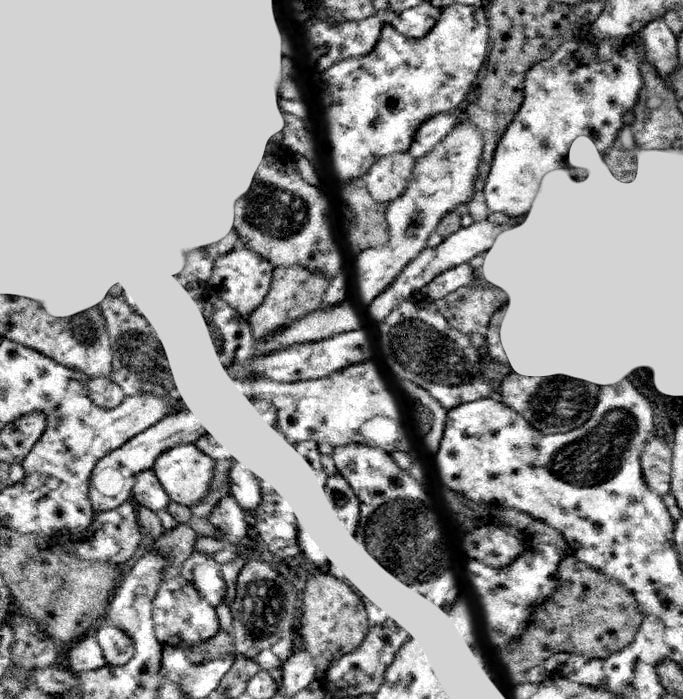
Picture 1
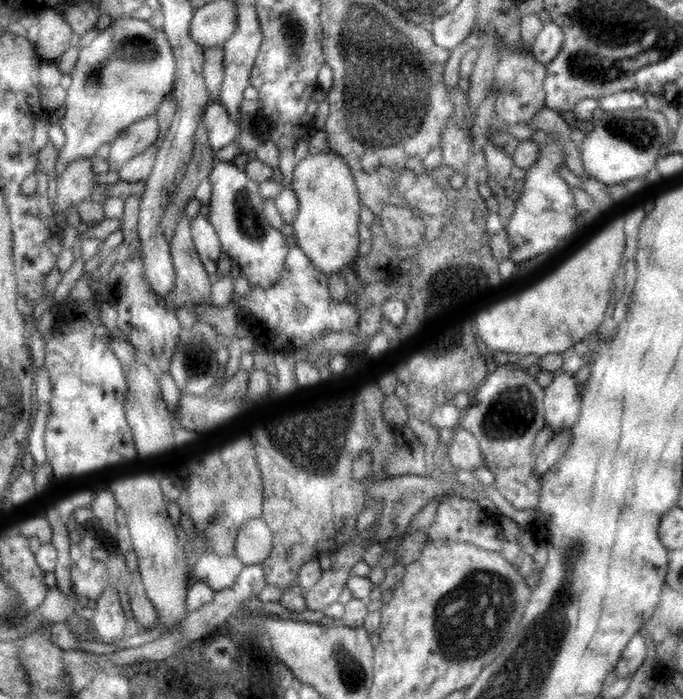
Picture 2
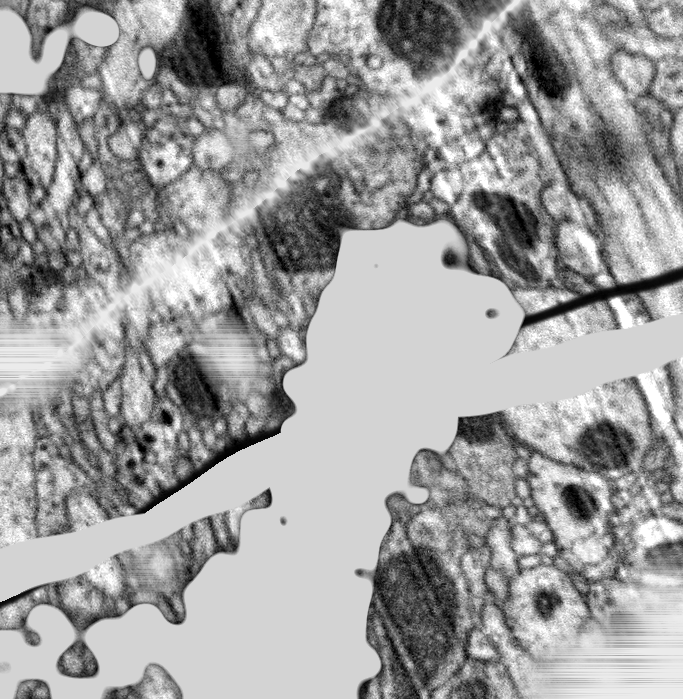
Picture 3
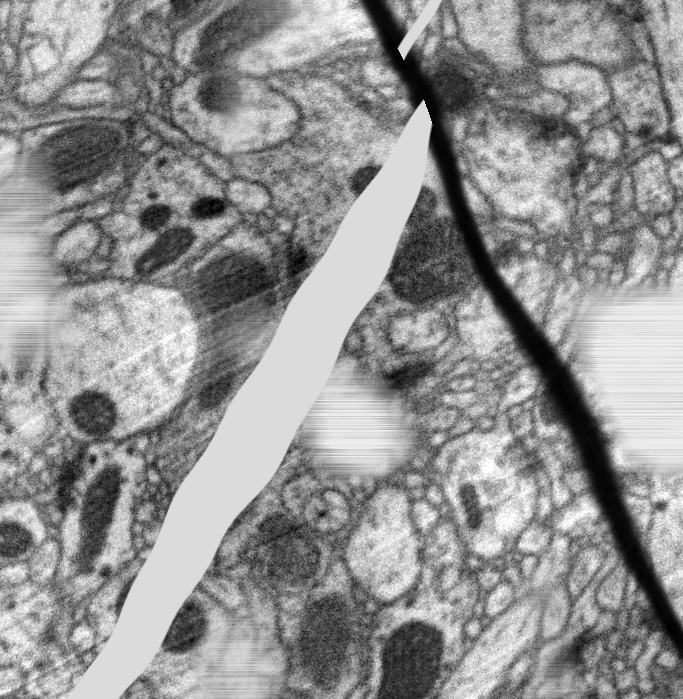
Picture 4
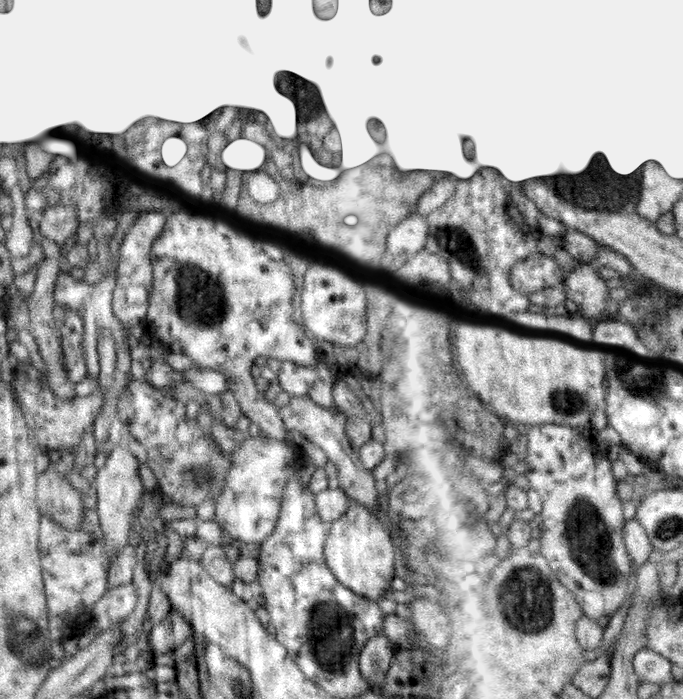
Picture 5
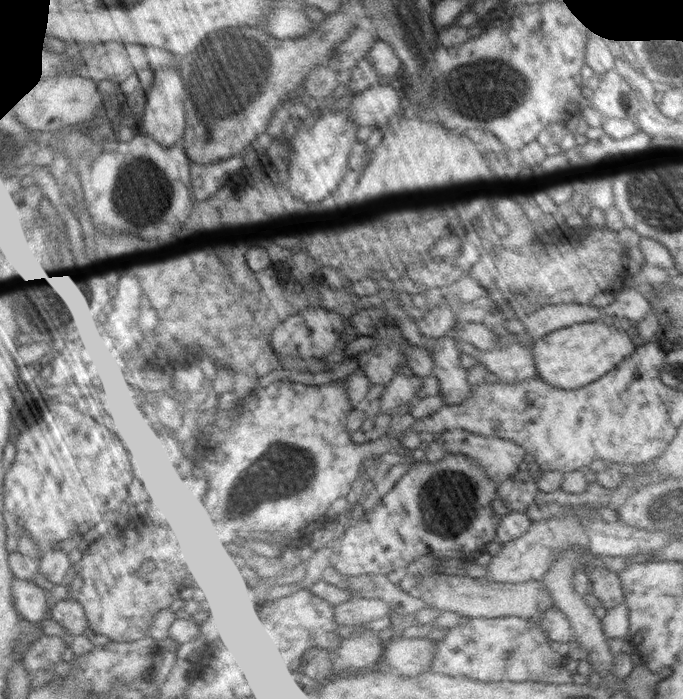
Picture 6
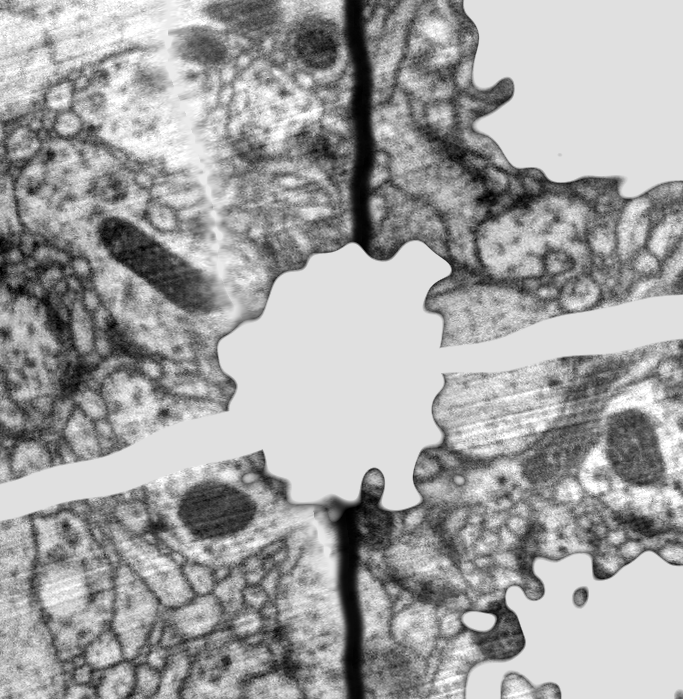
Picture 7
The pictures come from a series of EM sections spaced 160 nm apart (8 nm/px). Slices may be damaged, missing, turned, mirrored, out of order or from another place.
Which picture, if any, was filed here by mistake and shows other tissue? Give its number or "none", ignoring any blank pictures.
1

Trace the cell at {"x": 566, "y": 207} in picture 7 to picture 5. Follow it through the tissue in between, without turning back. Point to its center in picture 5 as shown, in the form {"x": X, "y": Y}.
{"x": 535, "y": 272}

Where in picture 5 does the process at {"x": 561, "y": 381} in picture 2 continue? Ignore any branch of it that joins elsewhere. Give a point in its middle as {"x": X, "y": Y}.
{"x": 582, "y": 284}

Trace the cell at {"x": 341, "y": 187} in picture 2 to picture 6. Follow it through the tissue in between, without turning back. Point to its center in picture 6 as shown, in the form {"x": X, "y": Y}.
{"x": 571, "y": 358}

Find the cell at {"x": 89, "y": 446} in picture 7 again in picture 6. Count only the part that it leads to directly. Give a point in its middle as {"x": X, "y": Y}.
{"x": 360, "y": 611}

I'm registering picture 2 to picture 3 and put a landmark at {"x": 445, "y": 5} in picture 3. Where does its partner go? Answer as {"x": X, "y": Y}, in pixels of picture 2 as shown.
{"x": 501, "y": 647}

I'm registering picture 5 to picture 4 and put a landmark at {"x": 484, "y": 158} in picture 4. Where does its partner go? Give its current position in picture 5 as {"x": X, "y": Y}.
{"x": 186, "y": 175}

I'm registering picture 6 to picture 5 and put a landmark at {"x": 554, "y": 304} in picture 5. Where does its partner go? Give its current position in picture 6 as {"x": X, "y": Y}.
{"x": 358, "y": 144}

